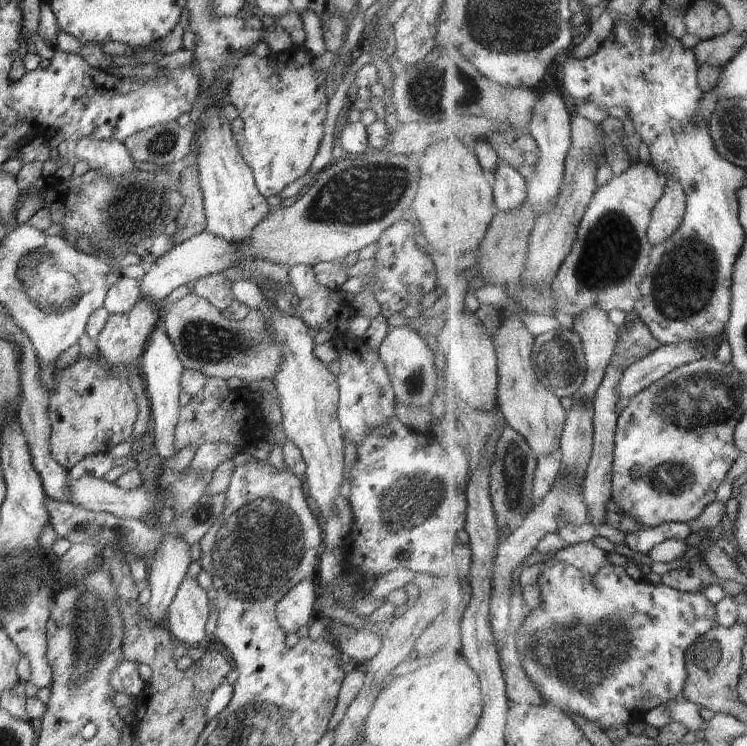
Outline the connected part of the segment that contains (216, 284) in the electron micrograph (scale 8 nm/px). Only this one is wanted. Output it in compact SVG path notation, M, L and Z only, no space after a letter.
M216 273L208 278L196 281L191 289L198 296L208 299L208 302L213 304L214 308L228 314L229 309L235 303L234 294L230 292L230 283L231 281L228 278Z

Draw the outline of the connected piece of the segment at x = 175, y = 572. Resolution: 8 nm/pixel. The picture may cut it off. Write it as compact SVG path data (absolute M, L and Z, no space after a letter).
M172 532L160 542L158 550L149 559L146 579L151 597L147 606L150 612L147 620L153 626L162 620L166 621L168 606L187 576L190 563L190 544Z

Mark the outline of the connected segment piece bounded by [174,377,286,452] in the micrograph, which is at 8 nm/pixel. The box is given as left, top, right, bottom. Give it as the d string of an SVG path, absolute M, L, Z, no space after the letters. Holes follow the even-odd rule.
M207 377L206 386L200 394L191 396L191 400L184 407L180 407L179 417L174 431L174 448L180 451L186 446L199 447L203 442L224 442L238 451L242 450L245 442L253 439L264 440L270 445L284 444L285 432L283 428L265 422L260 408L253 406L256 393L235 392L226 386L226 380ZM236 402L236 407L234 403ZM256 428L259 430L257 431Z

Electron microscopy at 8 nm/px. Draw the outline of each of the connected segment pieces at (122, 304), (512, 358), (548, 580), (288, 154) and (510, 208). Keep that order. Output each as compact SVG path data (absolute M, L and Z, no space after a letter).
M122 275L116 284L108 290L104 302L103 313L105 315L116 315L128 312L136 300L141 298L138 281L136 279Z
M504 311L502 326L493 335L499 356L499 407L508 424L527 437L538 457L550 456L561 448L569 411L564 408L560 397L540 380L532 358L536 337L522 318L511 317L506 317Z
M558 562L554 567L545 570L539 581L542 587L542 606L536 608L536 610L532 609L526 612L528 622L524 624L524 628L520 630L518 640L516 640L520 664L527 670L530 678L538 687L538 690L544 694L544 698L546 698L548 703L553 702L570 716L577 714L592 720L592 722L598 722L598 724L602 724L604 730L617 728L618 726L622 728L624 725L628 726L628 724L643 722L650 710L662 706L662 704L668 705L682 698L688 679L691 678L687 665L688 648L700 636L704 636L714 630L716 626L720 626L720 622L718 622L718 606L708 600L704 591L686 593L665 584L657 585L648 580L638 581L632 578L626 569L612 562L595 575L588 575L587 572L584 572L574 564L570 564L570 562Z
M294 44L284 52L271 52L268 58L256 58L254 50L250 50L232 70L227 86L228 99L244 121L244 128L234 135L234 140L252 171L256 188L265 199L278 196L288 184L296 182L310 170L310 164L324 137L324 120L328 107L324 93L326 72L313 69L313 60L314 56L306 48Z
M500 164L495 176L492 176L495 186L495 204L497 210L504 212L518 212L522 204L528 198L528 180L524 175L510 166L510 164Z

